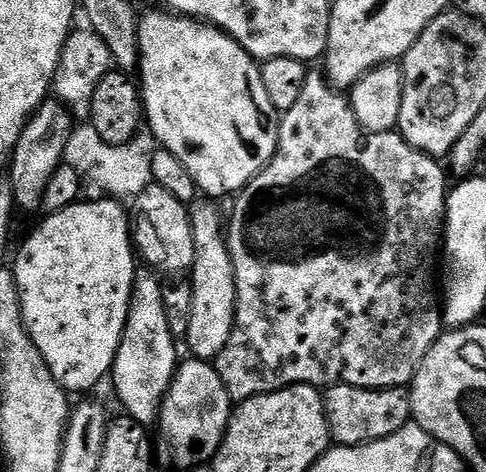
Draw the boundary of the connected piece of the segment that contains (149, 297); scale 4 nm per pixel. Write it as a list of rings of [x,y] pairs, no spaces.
[[[138,272],[133,279],[129,299],[129,314],[121,331],[117,353],[114,355],[111,382],[121,405],[128,416],[140,425],[152,426],[159,417],[159,406],[167,392],[167,386],[179,361],[175,338],[163,307],[163,285],[152,272]]]

